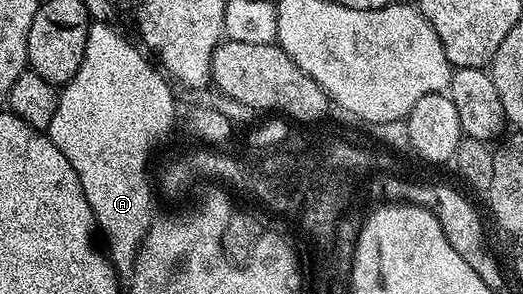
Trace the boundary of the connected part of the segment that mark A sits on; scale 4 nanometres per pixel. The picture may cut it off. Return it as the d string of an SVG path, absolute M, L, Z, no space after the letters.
M90 22L89 32L87 33L87 45L83 53L83 61L79 65L79 69L75 73L75 77L67 84L60 88L57 96L57 108L55 109L55 117L51 117L51 125L48 129L49 140L56 145L59 153L63 153L63 157L67 157L67 161L71 161L71 169L75 169L75 177L79 177L79 185L83 185L83 197L87 197L87 205L91 205L91 213L97 222L96 230L105 234L105 243L103 239L103 247L109 256L109 262L113 264L118 276L125 277L132 272L135 261L137 260L137 251L141 247L142 240L145 239L145 232L148 231L150 223L155 218L155 200L150 197L146 190L146 166L154 158L153 150L157 147L157 142L168 133L173 127L173 122L177 119L177 103L173 100L173 91L169 88L170 80L158 68L152 67L147 60L141 56L142 48L140 46L132 47L119 32L113 27L108 27L105 23Z

